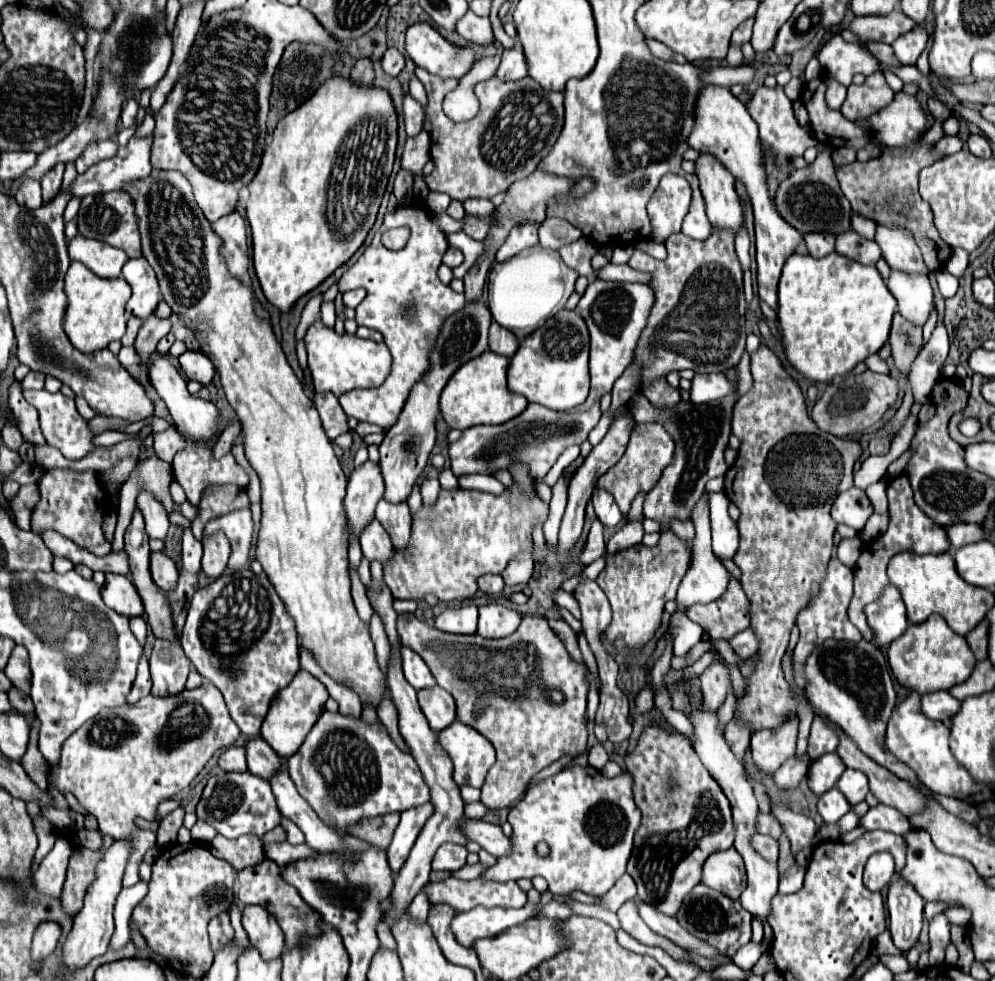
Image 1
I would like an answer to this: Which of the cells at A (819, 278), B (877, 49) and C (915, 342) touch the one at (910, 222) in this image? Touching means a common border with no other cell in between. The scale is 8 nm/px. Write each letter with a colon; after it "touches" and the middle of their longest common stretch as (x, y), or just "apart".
A: apart
B: apart
C: apart

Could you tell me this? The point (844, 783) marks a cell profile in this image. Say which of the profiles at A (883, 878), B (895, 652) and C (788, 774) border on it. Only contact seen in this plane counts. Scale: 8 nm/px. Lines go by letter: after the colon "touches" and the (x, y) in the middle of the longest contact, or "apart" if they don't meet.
A: apart
B: apart
C: apart

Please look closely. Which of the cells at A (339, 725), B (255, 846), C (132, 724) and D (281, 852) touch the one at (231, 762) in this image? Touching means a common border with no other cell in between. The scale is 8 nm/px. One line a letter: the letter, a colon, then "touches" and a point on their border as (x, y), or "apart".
A: apart
B: apart
C: touches (227, 747)
D: apart

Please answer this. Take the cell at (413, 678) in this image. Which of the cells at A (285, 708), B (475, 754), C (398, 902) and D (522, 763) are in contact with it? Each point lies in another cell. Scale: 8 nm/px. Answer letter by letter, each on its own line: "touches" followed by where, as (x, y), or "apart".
A: apart
B: apart
C: touches (403, 672)
D: touches (424, 662)

